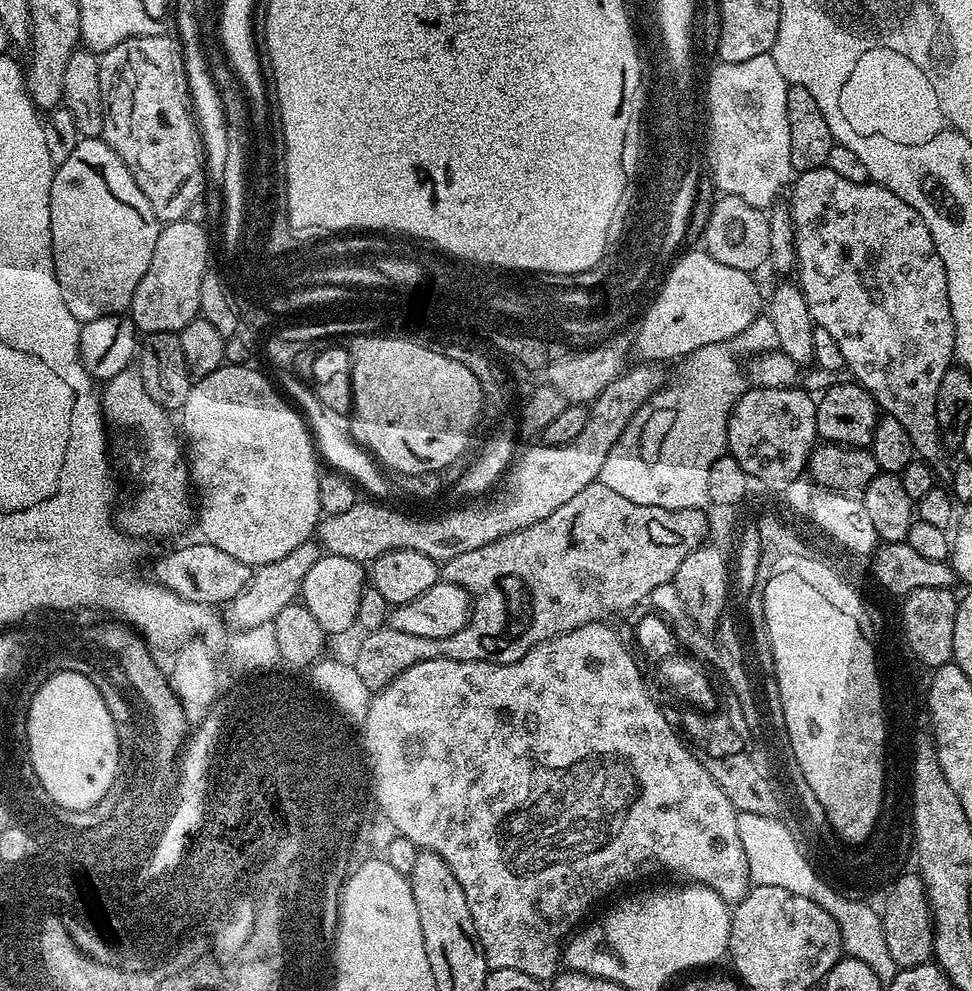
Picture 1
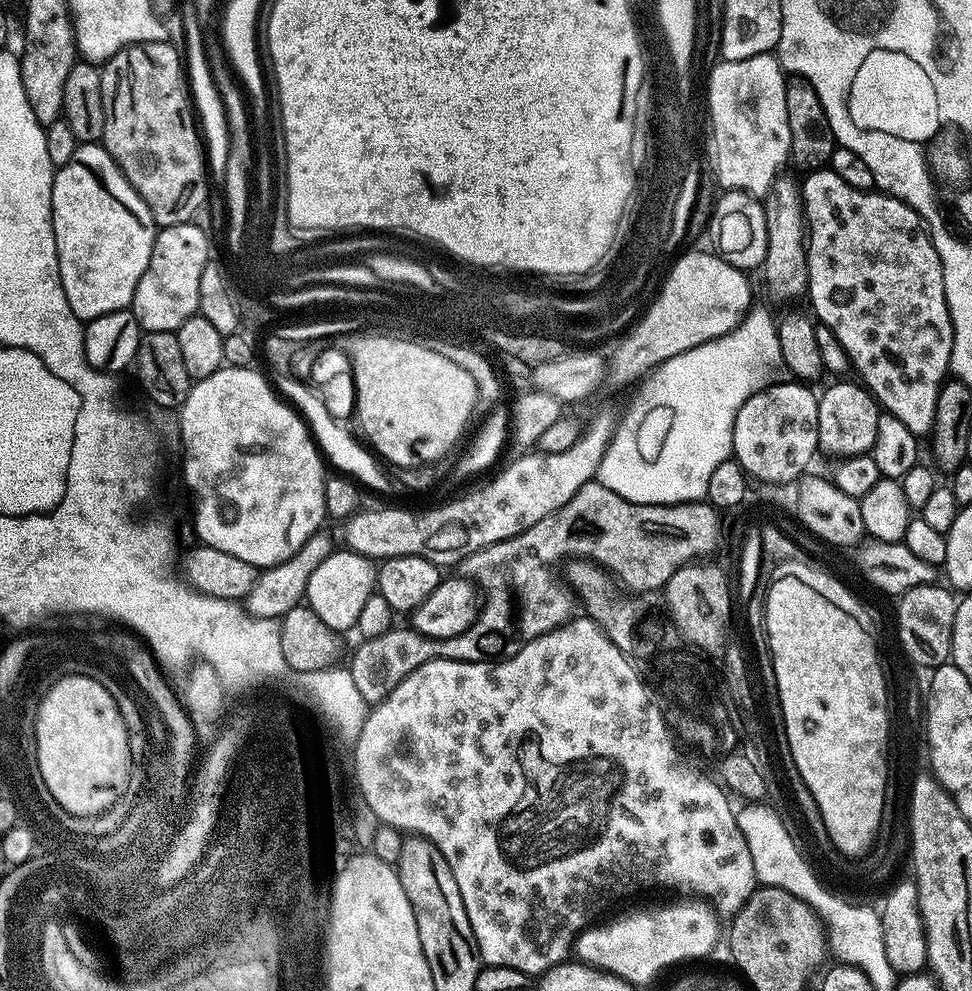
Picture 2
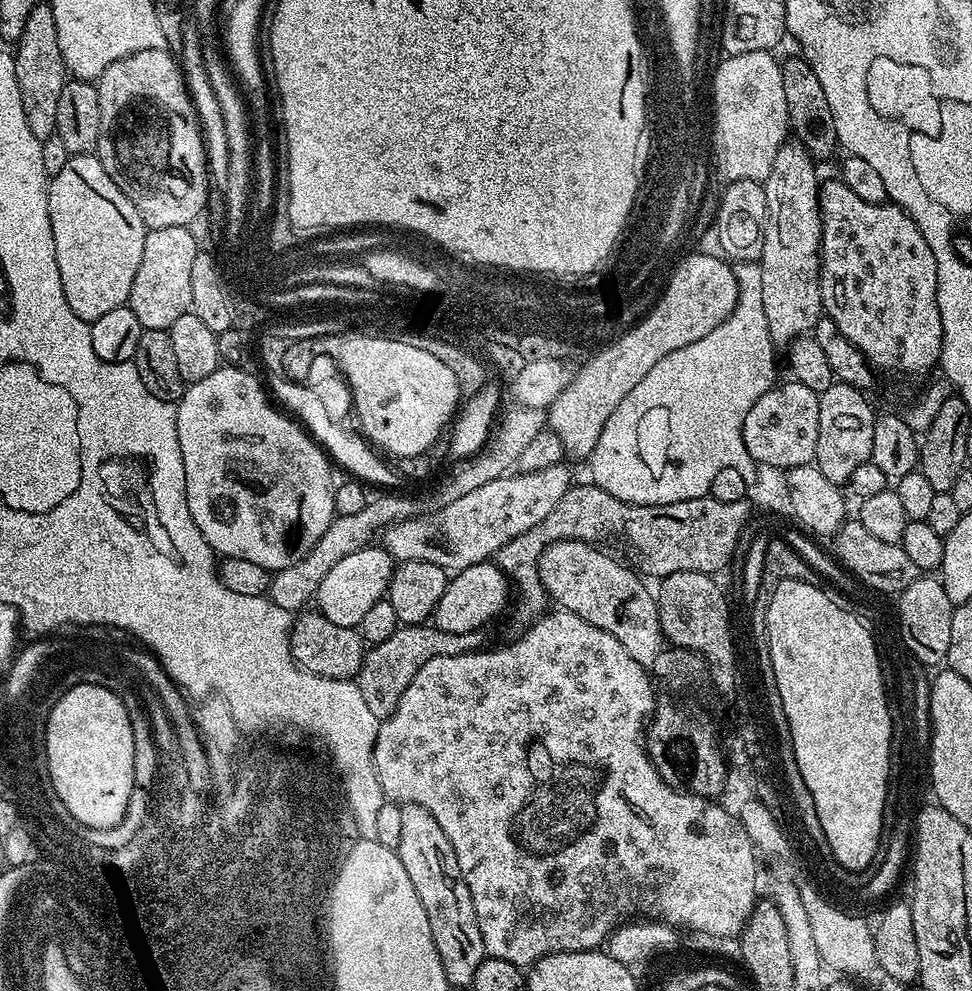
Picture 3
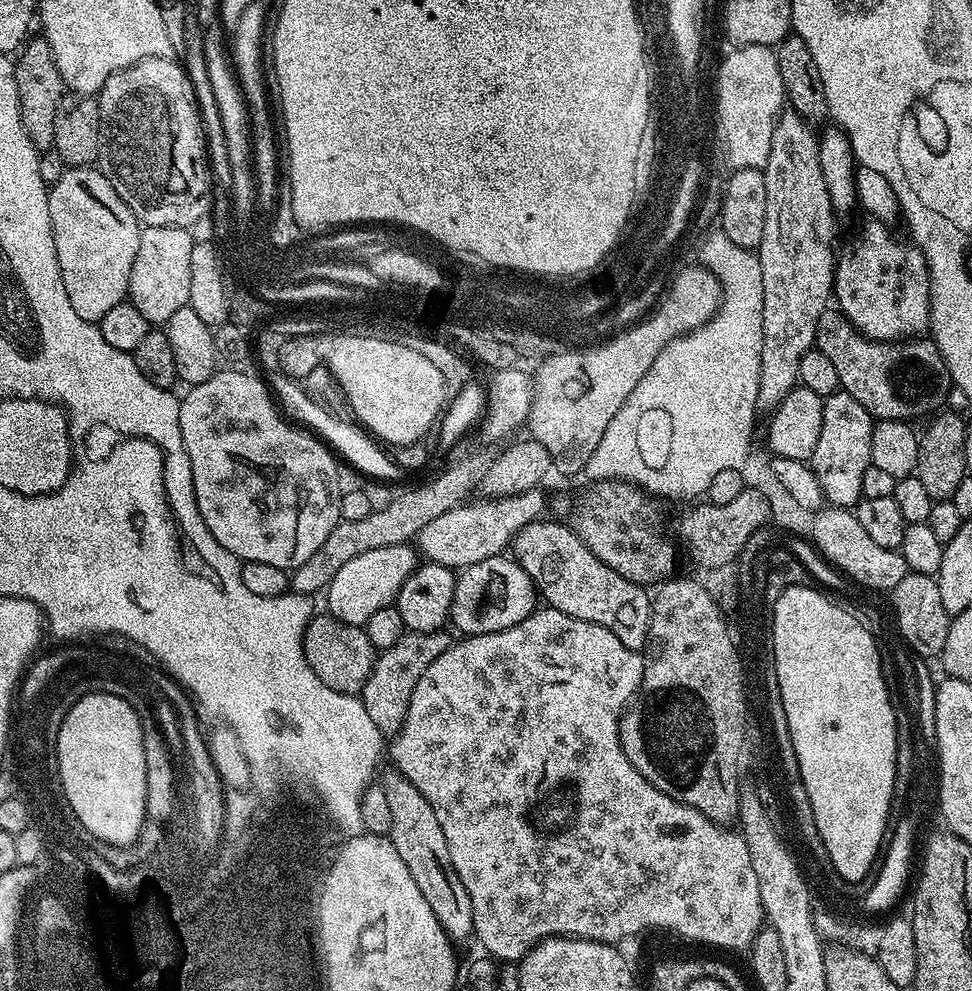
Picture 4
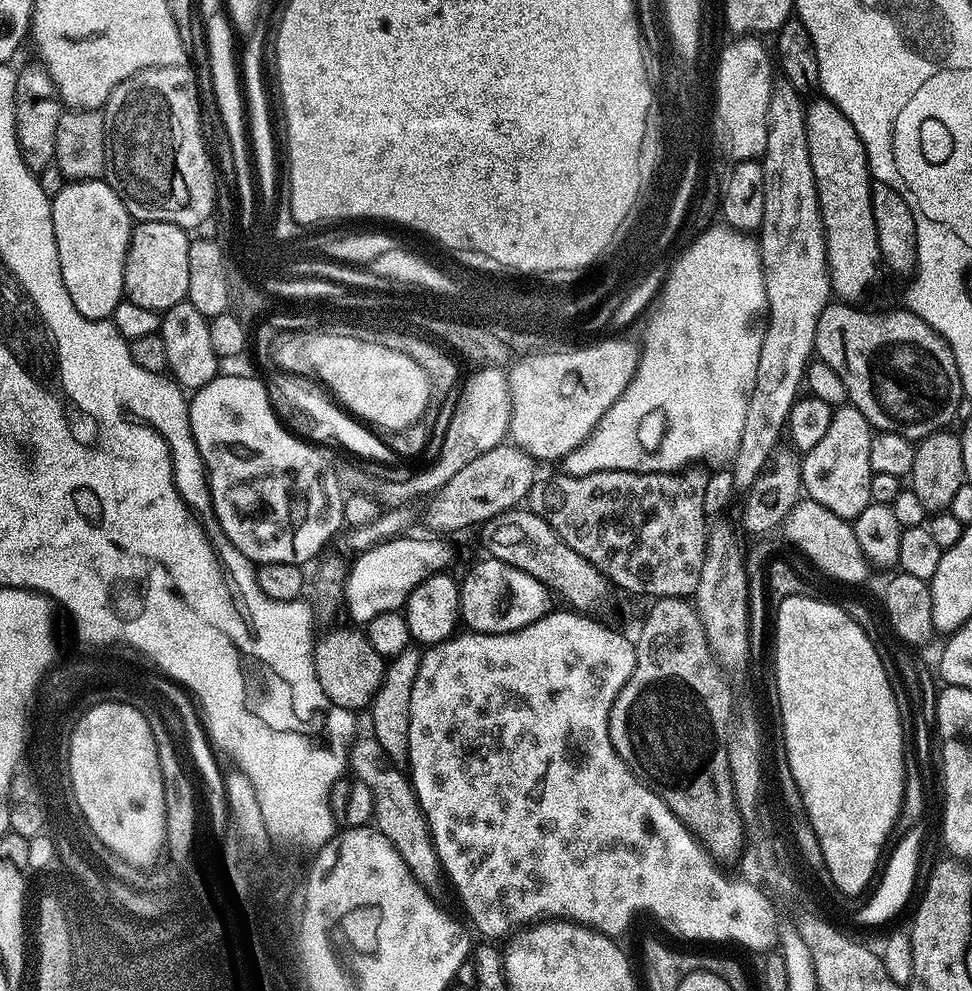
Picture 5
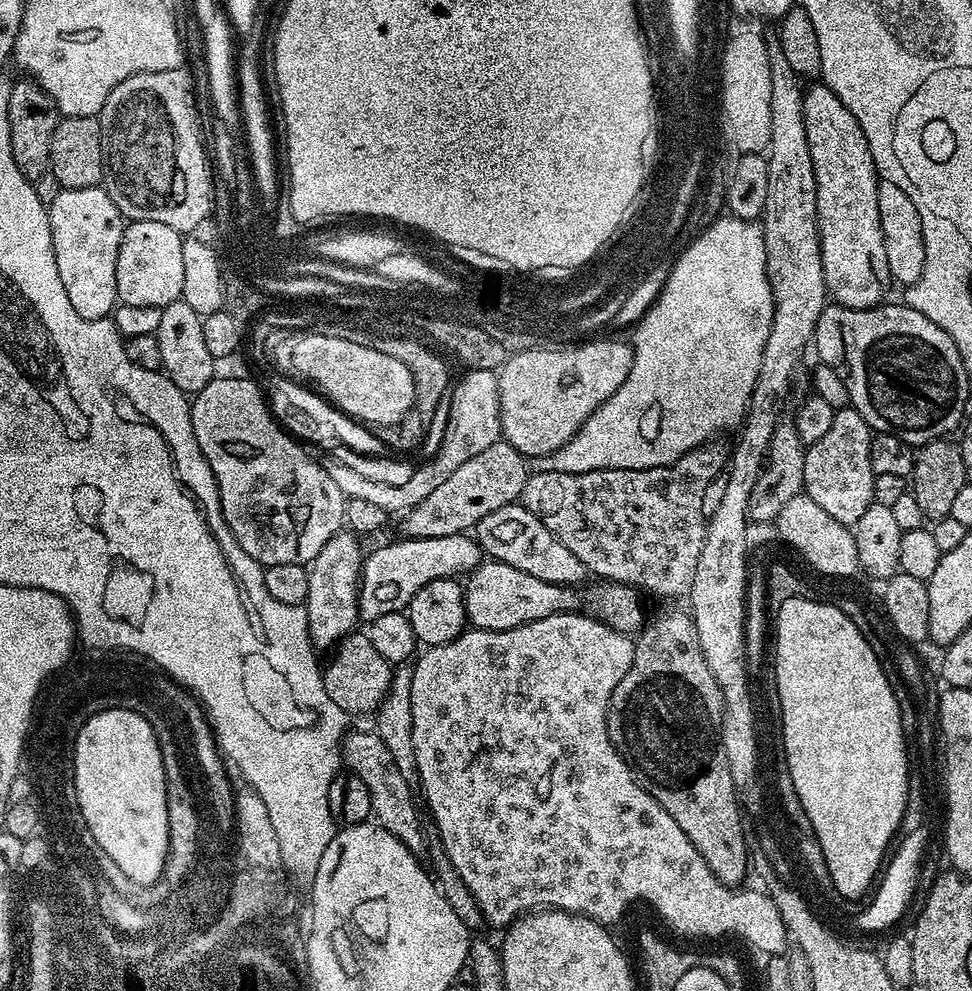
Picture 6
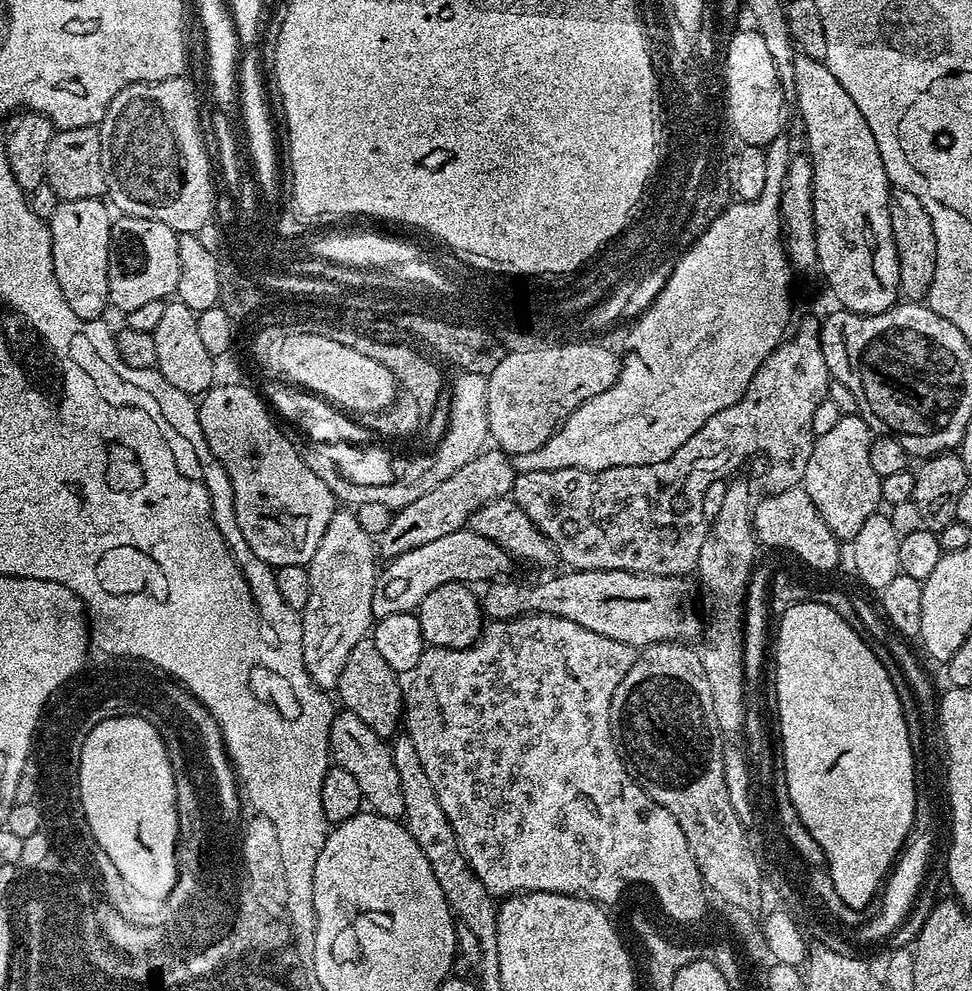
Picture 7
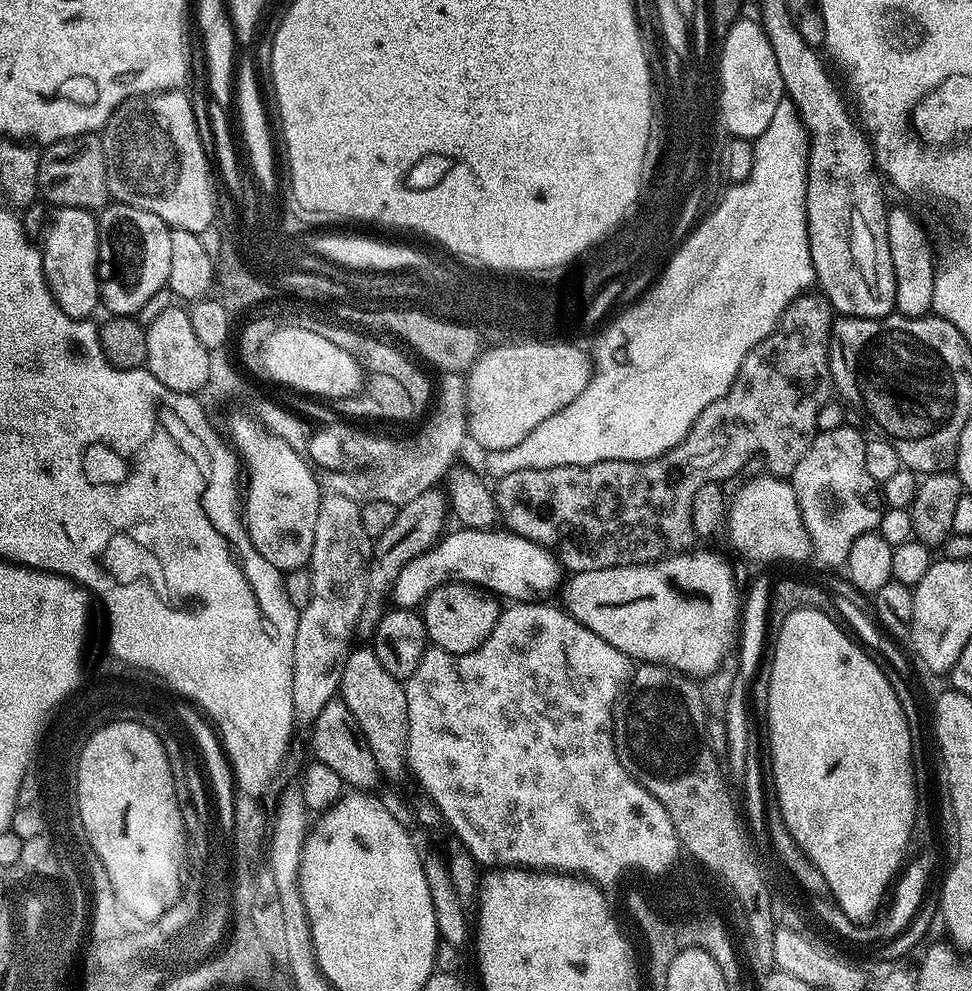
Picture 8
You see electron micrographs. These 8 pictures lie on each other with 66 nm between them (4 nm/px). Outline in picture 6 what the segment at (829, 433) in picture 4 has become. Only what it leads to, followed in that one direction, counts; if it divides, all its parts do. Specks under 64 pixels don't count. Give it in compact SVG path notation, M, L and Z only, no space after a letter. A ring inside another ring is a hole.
M849 406L836 411L830 430L826 430L818 442L807 445L804 453L804 492L814 498L830 518L849 526L854 526L874 502L876 473L870 466L873 435L862 414Z

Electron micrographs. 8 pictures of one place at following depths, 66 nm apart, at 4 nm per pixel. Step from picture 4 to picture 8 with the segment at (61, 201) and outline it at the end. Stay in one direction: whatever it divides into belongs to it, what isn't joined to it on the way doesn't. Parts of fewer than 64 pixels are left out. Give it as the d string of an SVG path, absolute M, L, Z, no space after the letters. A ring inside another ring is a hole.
M56 208L47 221L47 227L42 233L42 255L44 257L44 273L48 289L52 291L53 298L58 306L70 318L75 320L87 320L93 314L92 311L101 307L100 278L98 269L100 266L100 226L97 217L87 208Z

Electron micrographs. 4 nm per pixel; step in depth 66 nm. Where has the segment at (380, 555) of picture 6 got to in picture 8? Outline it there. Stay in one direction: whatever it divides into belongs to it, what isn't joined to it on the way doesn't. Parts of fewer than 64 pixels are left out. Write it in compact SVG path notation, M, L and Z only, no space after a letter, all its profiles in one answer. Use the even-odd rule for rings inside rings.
M461 527L459 531L449 531L431 548L402 566L390 593L391 603L395 607L415 609L423 605L424 599L435 588L456 581L474 584L508 602L540 602L548 598L555 588L557 591L561 587L562 565L542 545L509 530L498 532L487 528Z

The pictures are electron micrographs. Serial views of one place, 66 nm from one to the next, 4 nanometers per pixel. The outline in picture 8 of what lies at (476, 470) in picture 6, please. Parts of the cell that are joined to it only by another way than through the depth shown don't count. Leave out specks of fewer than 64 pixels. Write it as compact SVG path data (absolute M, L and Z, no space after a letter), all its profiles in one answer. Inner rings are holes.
M436 486L419 494L413 501L397 507L394 523L386 530L386 534L379 536L372 545L372 560L368 564L368 600L364 604L362 617L365 625L368 623L368 626L375 626L380 621L386 611L384 600L386 604L402 566L406 566L406 562L420 556L441 539L447 520L450 520L449 499Z

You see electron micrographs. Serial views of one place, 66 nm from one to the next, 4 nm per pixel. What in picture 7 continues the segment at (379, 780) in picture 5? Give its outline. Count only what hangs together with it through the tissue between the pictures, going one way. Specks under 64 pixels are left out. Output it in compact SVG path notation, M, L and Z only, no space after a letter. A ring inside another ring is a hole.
M340 710L333 715L328 734L328 750L331 763L347 770L357 780L358 790L362 790L369 809L375 810L379 816L403 817L402 782L398 782L398 770L394 770L392 749L357 714Z

